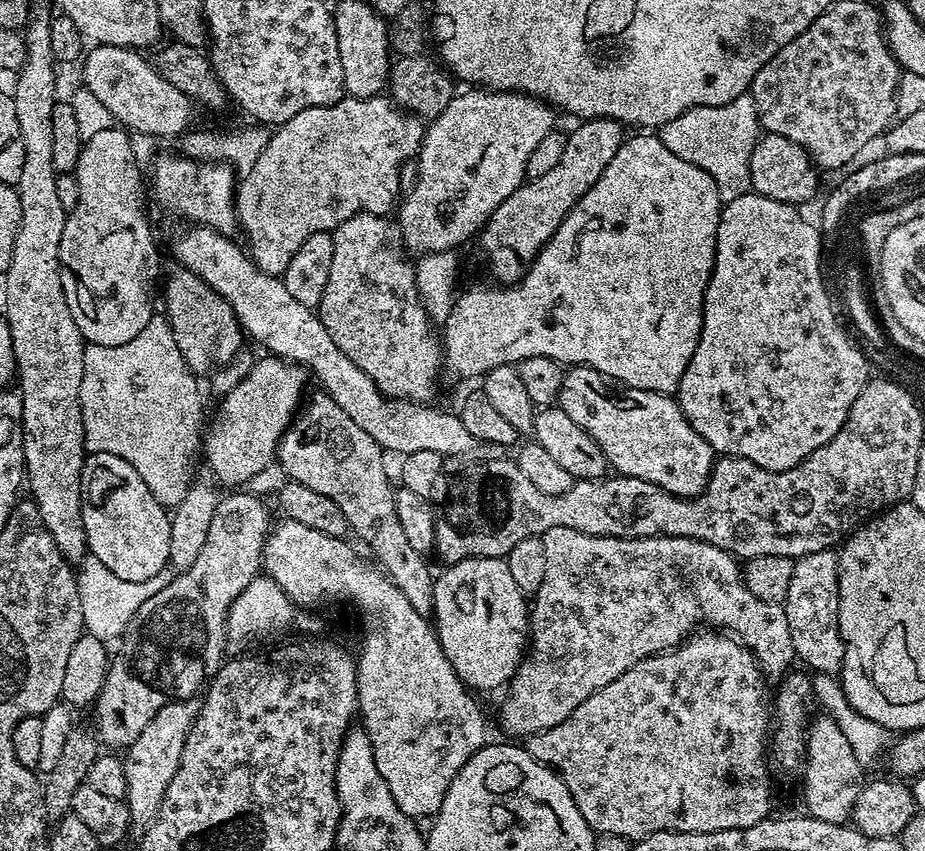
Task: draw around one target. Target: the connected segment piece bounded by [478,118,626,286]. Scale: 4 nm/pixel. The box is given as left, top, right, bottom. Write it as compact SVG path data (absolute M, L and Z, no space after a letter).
M598 118L597 120L586 120L577 123L576 129L571 129L566 138L566 147L562 158L554 165L547 174L542 174L542 178L534 178L520 185L480 229L478 241L480 248L484 251L484 260L488 263L488 268L492 271L492 276L497 285L511 286L520 283L520 279L528 272L528 268L536 261L536 256L550 242L550 238L562 226L562 222L574 210L574 206L581 200L585 194L602 178L602 170L610 166L610 158L618 154L618 150L624 145L626 139L625 125L618 123L617 120L607 120Z

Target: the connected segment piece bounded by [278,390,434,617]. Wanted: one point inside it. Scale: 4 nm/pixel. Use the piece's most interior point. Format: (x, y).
(323, 449)

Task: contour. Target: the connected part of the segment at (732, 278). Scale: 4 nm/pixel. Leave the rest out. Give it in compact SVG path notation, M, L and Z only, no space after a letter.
M749 191L742 194L738 198L727 201L720 209L720 221L718 222L718 238L716 239L716 261L714 262L714 270L710 282L706 286L706 294L704 295L704 317L702 318L702 330L698 338L698 346L694 346L694 358L690 358L690 366L686 366L686 374L682 374L682 382L676 389L674 396L680 405L682 414L690 422L690 426L694 428L696 433L712 447L713 453L720 456L737 456L744 458L754 464L760 466L762 470L770 470L771 472L785 472L794 466L798 466L810 454L814 454L814 450L818 450L818 446L826 446L826 442L830 442L830 438L834 438L834 434L838 434L838 430L842 430L842 422L846 422L846 418L850 414L850 406L854 406L854 398L858 398L858 394L862 394L862 390L867 386L870 379L868 373L868 360L864 357L864 352L844 333L844 328L840 325L840 320L836 317L836 312L832 309L832 300L828 297L828 288L824 285L824 272L820 269L820 256L822 260L822 241L821 231L815 223L811 224L806 217L803 216L801 209L794 204L786 202L778 202L774 198L766 198L762 194Z

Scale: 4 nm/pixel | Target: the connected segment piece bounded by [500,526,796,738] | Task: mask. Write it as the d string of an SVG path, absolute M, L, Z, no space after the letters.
M566 526L546 530L542 539L546 546L546 574L530 604L528 646L506 685L508 697L500 704L500 728L508 735L505 737L529 737L566 722L590 694L610 686L614 678L626 674L640 660L683 644L701 626L731 633L751 652L765 677L783 677L793 667L796 651L794 642L790 642L790 626L786 626L783 607L754 598L744 584L737 557L718 550L718 546L681 536L637 540L591 536L566 530Z

